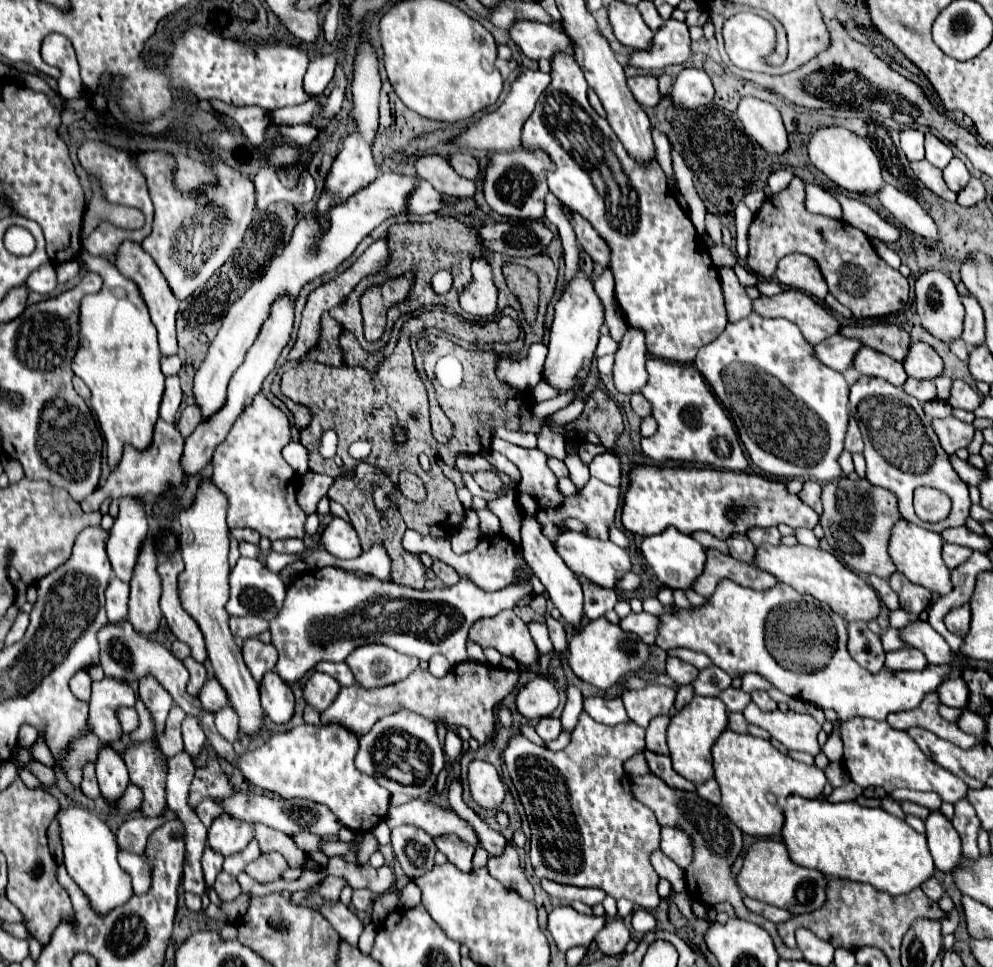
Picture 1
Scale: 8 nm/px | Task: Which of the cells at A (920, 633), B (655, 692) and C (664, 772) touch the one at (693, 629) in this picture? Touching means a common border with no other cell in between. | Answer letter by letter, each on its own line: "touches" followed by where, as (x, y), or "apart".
A: touches (937, 664)
B: apart
C: apart

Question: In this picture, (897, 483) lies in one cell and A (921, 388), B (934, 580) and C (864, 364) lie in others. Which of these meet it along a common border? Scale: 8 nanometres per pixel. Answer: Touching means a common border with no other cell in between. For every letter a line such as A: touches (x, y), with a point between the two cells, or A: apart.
A: touches (911, 395)
B: touches (919, 526)
C: touches (882, 378)

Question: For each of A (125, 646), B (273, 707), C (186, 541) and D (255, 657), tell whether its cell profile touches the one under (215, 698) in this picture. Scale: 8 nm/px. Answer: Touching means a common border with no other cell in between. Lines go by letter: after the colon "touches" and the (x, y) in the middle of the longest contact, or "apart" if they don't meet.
A: touches (201, 706)
B: apart
C: touches (222, 689)
D: apart

